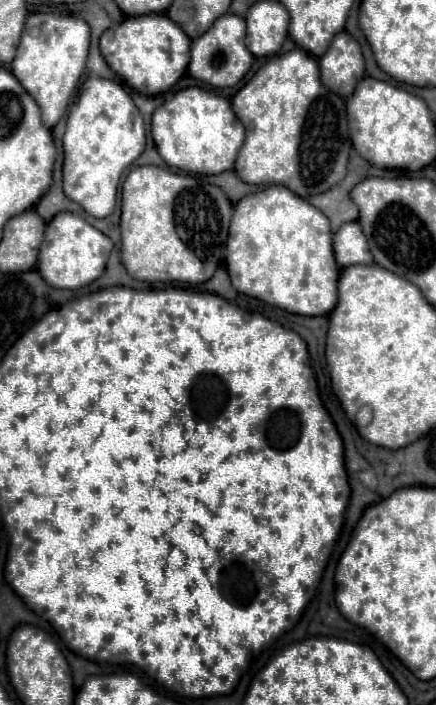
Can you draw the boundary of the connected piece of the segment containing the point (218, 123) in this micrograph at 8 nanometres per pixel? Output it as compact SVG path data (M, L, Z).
M187 87L155 109L151 133L161 159L169 167L199 175L215 175L233 169L237 151L243 145L245 127L235 117L225 97L213 95L201 87Z

